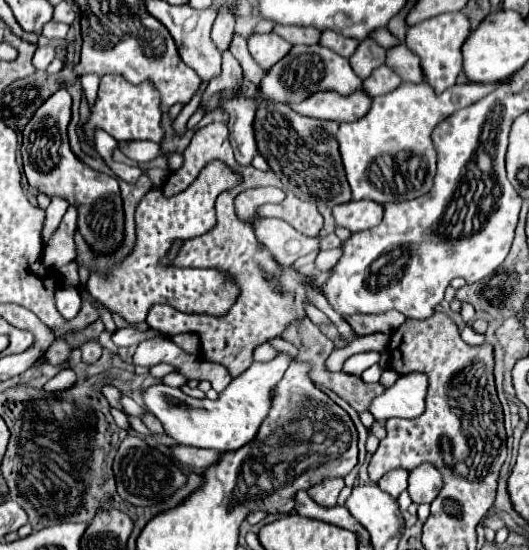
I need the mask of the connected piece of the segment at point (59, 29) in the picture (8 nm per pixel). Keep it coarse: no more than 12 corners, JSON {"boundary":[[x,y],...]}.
{"boundary":[[48,22],[44,26],[46,38],[64,40],[68,26]]}

